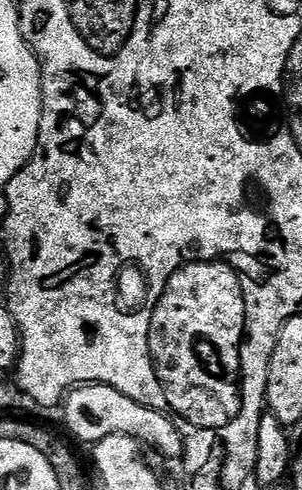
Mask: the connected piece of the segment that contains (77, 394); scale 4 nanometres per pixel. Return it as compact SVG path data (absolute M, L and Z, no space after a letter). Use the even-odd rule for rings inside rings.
M83 383L71 390L61 404L62 419L66 427L82 443L93 445L104 441L104 437L127 435L137 439L139 444L147 448L155 447L167 460L174 460L184 451L184 440L176 429L174 420L155 407L140 405L140 401L132 401L120 389L112 389L112 385L103 383Z

